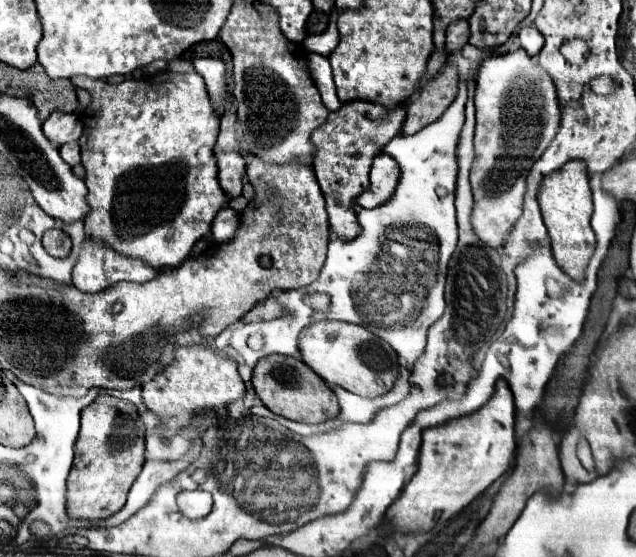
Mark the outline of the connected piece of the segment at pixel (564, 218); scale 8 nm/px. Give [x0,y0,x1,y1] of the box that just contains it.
[538,160,596,280]

